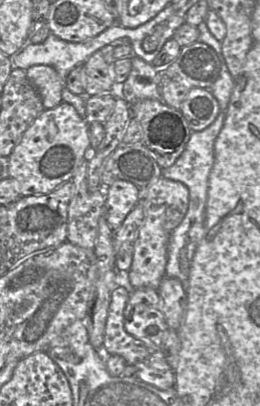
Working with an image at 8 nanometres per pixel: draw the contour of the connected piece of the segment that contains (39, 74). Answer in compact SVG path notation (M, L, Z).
M33 65L25 70L28 79L37 89L45 109L57 107L62 99L62 82L57 71L49 65Z

